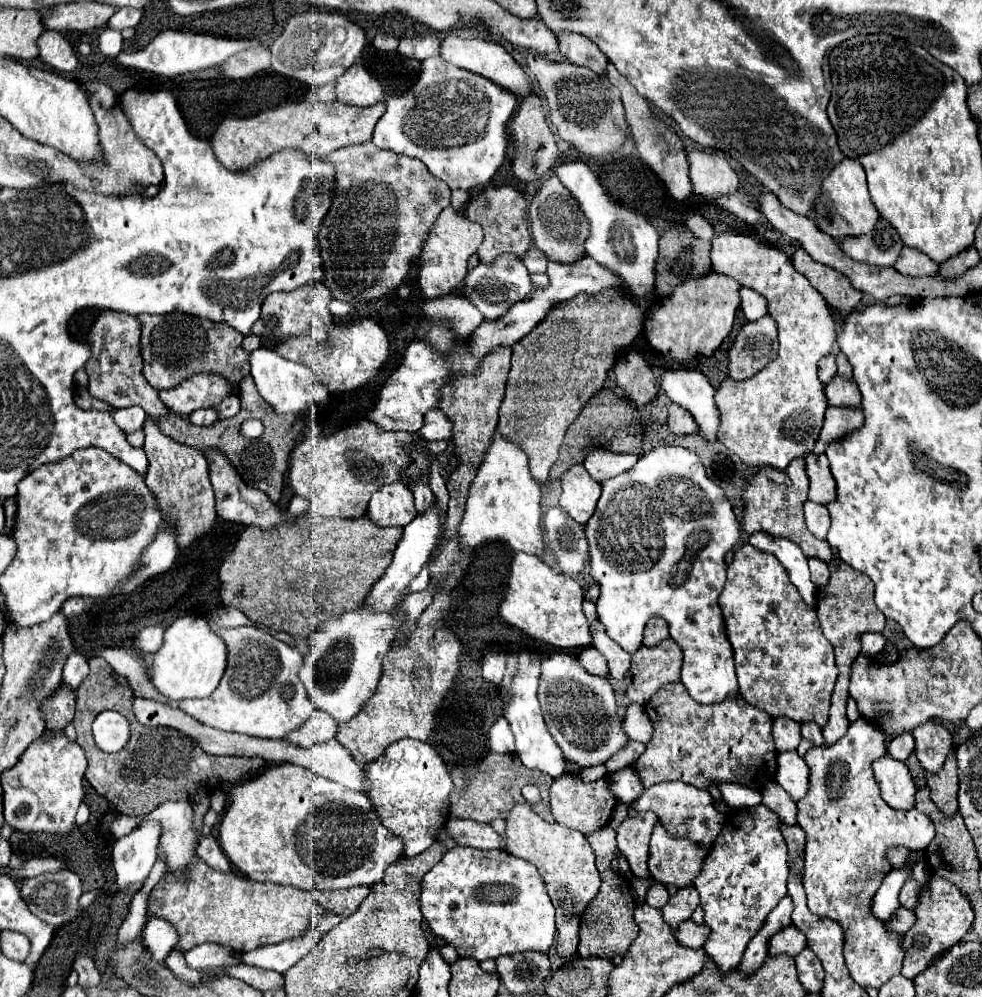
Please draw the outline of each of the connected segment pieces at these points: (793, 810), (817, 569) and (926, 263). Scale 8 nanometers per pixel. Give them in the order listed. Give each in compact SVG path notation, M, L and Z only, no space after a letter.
M765 781L761 793L763 803L769 805L769 809L775 811L785 825L797 825L797 803L783 787L779 787L775 781Z
M811 557L809 559L809 569L811 569L811 581L817 585L817 587L823 587L827 585L827 579L831 575L829 571L829 565L817 557Z
M905 247L899 261L893 265L899 273L909 275L909 277L925 277L925 275L937 275L939 263L931 261L923 251Z

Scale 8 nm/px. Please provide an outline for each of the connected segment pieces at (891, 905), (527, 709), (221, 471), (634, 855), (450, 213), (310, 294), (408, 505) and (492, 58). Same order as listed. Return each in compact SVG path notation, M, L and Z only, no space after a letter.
M911 851L909 861L905 861L901 867L893 869L893 871L885 877L883 885L879 887L879 893L875 895L875 905L873 905L875 917L887 921L887 919L891 919L891 917L897 913L897 909L901 907L899 891L901 891L901 887L905 885L905 881L911 879L913 865L915 865L915 863L921 863L923 859L922 853L919 853L919 851Z
M521 659L519 669L515 673L515 679L513 679L513 687L511 687L513 697L511 697L509 707L505 709L505 715L511 723L513 733L515 733L515 753L523 761L523 765L527 769L541 771L541 773L547 773L553 779L557 779L557 777L567 775L569 767L567 767L565 755L561 753L561 747L555 743L555 739L549 733L547 723L541 715L541 707L537 701L537 677L539 677L539 661L531 663L529 659Z
M207 449L207 451L203 451L203 455L209 463L211 485L213 485L213 491L215 491L215 509L217 509L217 515L221 519L241 523L241 525L257 525L257 527L263 527L263 529L273 529L279 523L295 521L295 517L291 517L289 513L281 513L263 491L259 491L255 487L249 487L239 477L239 473L231 465L231 461L227 457L223 457L221 449Z
M637 813L617 829L617 847L629 859L629 867L637 879L649 879L647 855L649 837L657 817L653 813Z
M447 207L435 221L431 233L427 235L423 253L421 253L421 271L419 271L419 287L423 297L441 297L447 293L453 293L457 285L467 275L467 263L469 257L477 253L479 245L483 241L483 231L479 225L469 221L465 215L455 211L453 207Z
M323 283L303 285L293 291L273 293L263 301L261 317L253 325L253 333L259 335L259 329L269 329L275 339L289 339L289 337L311 337L317 343L325 343L331 329L335 327L335 317L329 311L329 303L333 301L331 289Z
M403 481L383 485L369 501L367 517L377 527L405 527L417 515L411 491Z
M449 33L443 41L441 41L441 57L447 63L453 63L461 69L479 73L499 85L503 85L505 89L509 89L511 93L517 93L521 97L527 97L531 93L535 93L535 87L531 83L531 79L525 75L525 71L517 65L517 61L505 51L505 47L497 41L487 41L481 37L467 37L467 35L459 35L459 33Z

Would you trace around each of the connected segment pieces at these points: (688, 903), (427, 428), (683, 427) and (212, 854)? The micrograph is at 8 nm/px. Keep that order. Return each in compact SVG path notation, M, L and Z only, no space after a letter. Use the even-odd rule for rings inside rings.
M693 885L685 887L685 889L679 889L669 905L663 907L663 915L665 915L665 923L671 927L671 930L677 931L677 927L687 921L687 917L691 917L691 913L697 909L699 905L699 893Z
M431 411L425 417L423 429L419 431L427 441L451 441L453 439L453 423L443 411Z
M671 403L669 405L669 429L675 433L675 435L691 435L691 433L699 433L699 425L697 421L693 419L693 415L683 409L681 405L677 403Z
M203 835L201 837L201 849L199 849L199 857L213 869L221 871L221 873L231 873L231 865L229 859L225 857L225 853L221 851L219 843L215 841L213 835Z

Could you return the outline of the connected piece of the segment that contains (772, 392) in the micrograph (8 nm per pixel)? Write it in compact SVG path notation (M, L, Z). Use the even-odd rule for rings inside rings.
M717 235L713 239L711 269L761 293L779 329L779 355L775 361L745 381L725 379L719 385L715 393L715 405L721 415L717 441L741 457L745 465L769 465L783 471L793 459L809 455L819 439L829 403L825 385L817 377L817 361L833 349L837 337L835 321L825 299L811 287L807 277L795 271L787 255L749 235Z

